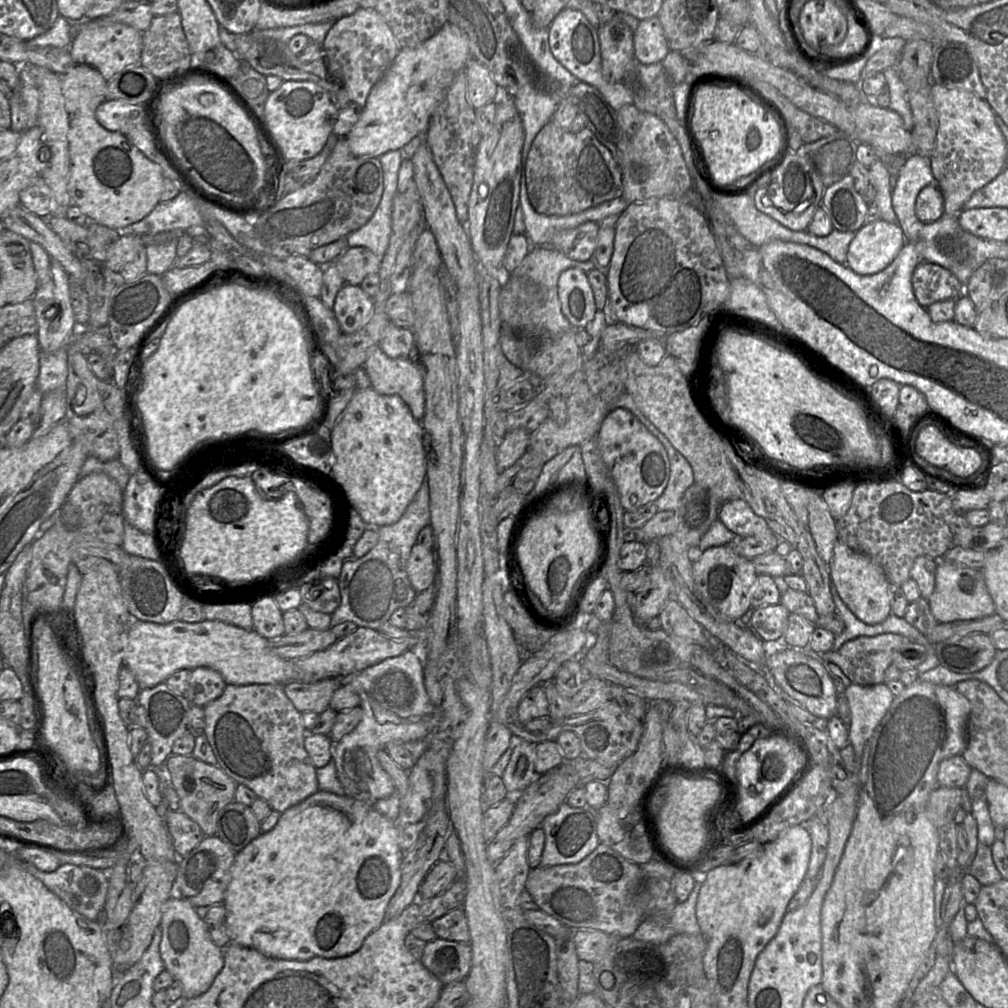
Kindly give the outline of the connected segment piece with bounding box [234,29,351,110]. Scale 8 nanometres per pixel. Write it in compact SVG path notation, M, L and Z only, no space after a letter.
M258 31L234 35L234 43L237 48L237 57L240 61L246 61L257 72L264 76L276 76L283 81L310 81L321 86L330 93L331 100L338 110L347 106L350 102L347 86L340 79L335 79L327 68L324 56L310 63L301 63L297 55L293 54L288 45L276 38L258 35Z

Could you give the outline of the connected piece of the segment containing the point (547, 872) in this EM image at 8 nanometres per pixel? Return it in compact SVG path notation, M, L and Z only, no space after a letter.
M599 845L576 864L538 866L529 871L525 889L541 910L574 929L597 929L619 937L631 937L644 920L642 909L634 904L634 892L640 879L640 866L621 856L609 846Z

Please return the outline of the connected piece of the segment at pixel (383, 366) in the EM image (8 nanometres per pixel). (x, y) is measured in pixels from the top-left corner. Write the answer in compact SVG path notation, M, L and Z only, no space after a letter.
M380 345L372 346L367 352L367 359L363 366L370 378L371 387L382 395L398 395L405 403L409 406L413 417L421 422L425 415L425 391L424 391L424 378L423 370L421 368L421 358L420 365L412 363L408 358L398 358L392 359L388 357L381 349Z

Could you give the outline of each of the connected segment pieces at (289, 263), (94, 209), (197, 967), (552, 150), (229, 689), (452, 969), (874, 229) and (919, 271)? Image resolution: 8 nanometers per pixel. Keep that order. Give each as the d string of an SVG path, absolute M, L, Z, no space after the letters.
M291 254L283 259L285 271L305 296L319 297L324 275L324 267L312 262L308 257Z
M74 64L61 76L62 94L69 117L68 143L70 173L67 190L71 206L77 206L90 220L102 226L119 229L141 221L161 202L164 177L161 167L150 161L120 132L106 130L96 118L96 109L107 97L107 81L94 67Z
M171 897L163 906L160 922L162 938L159 946L160 957L173 979L183 985L183 998L190 999L205 993L224 966L223 949L210 938L209 930L187 901Z
M552 120L534 138L524 166L529 201L535 211L547 216L580 213L604 202L622 197L622 169L608 148L602 145L589 128L574 133L557 126Z
M281 684L226 685L219 698L203 707L203 734L219 767L280 813L319 790L317 768L304 746L302 713L286 696L283 687Z
M436 938L426 943L420 961L445 986L464 981L470 971L471 960L469 943Z
M882 219L865 223L849 244L846 265L858 275L876 274L895 259L905 243L898 223Z
M927 261L917 265L911 281L916 300L926 309L935 302L964 294L964 285L951 271Z

